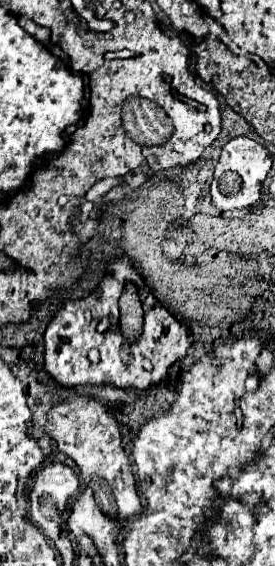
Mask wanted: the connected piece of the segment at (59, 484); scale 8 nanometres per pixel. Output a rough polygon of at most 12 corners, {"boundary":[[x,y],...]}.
{"boundary":[[45,465],[29,493],[31,521],[47,539],[65,533],[75,471]]}

